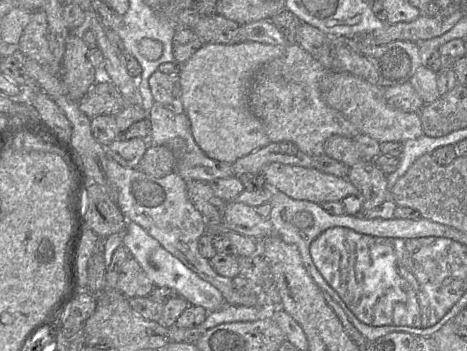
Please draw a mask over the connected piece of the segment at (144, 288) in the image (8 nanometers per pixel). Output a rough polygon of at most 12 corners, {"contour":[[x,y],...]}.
{"contour":[[129,257],[117,290],[127,298],[149,296],[154,287]]}

